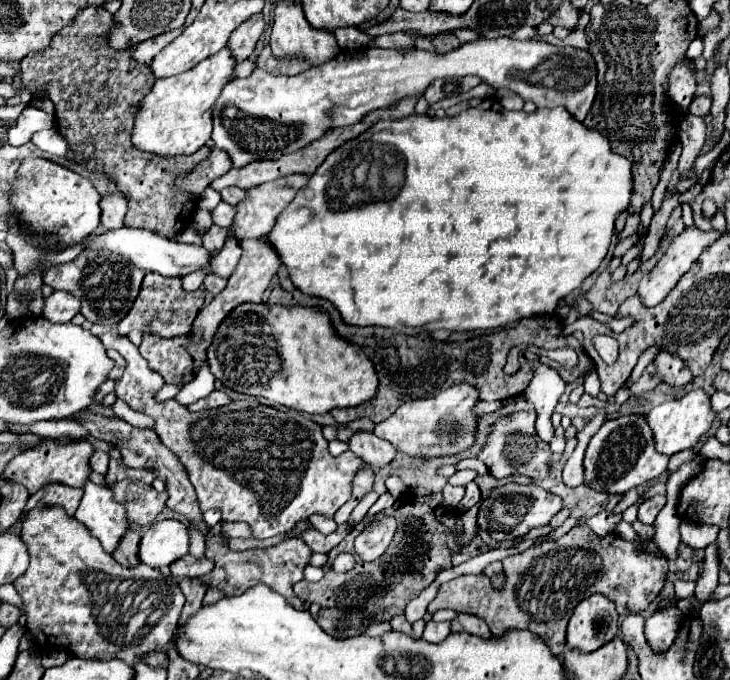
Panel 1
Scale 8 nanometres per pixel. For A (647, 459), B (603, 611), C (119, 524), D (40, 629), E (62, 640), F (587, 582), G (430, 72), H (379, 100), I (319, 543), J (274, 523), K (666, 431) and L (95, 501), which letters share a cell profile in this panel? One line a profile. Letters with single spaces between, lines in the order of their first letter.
A
B
C L
D E
F
G H
I
J
K

